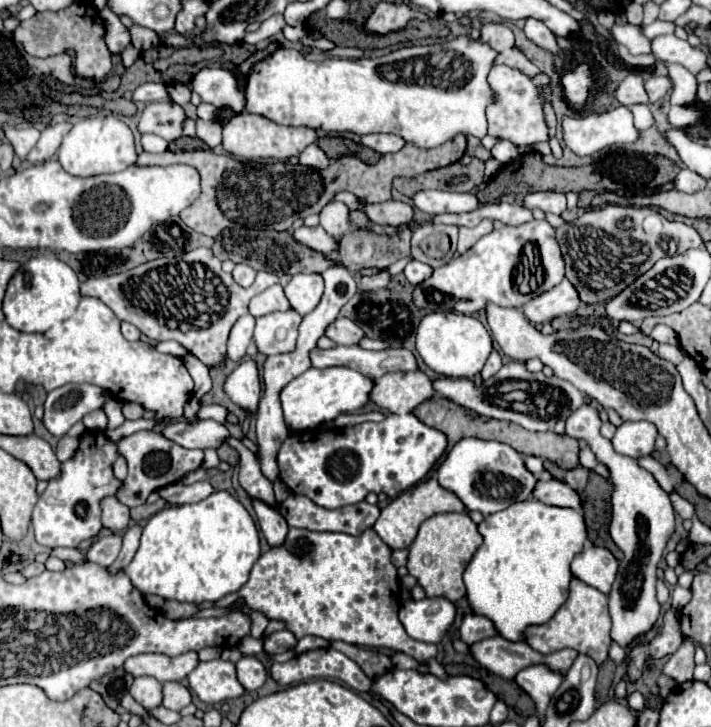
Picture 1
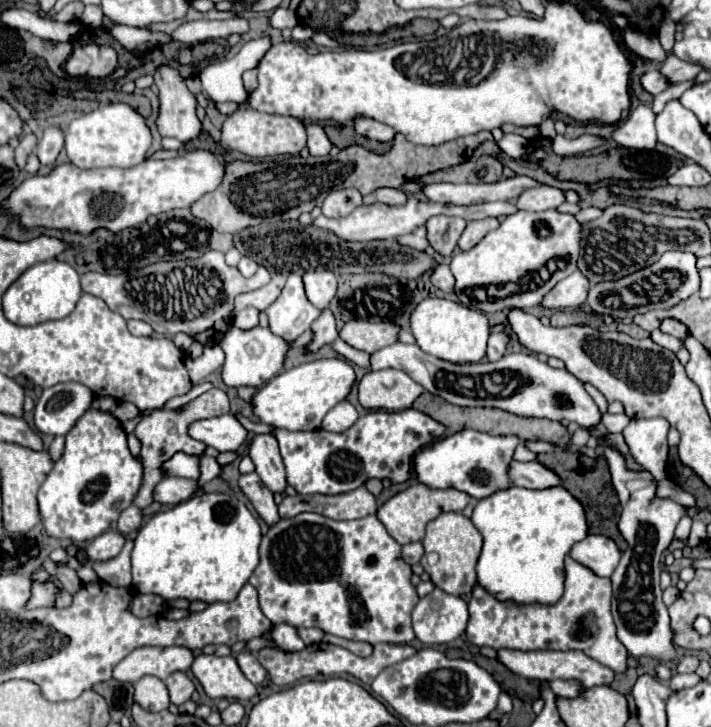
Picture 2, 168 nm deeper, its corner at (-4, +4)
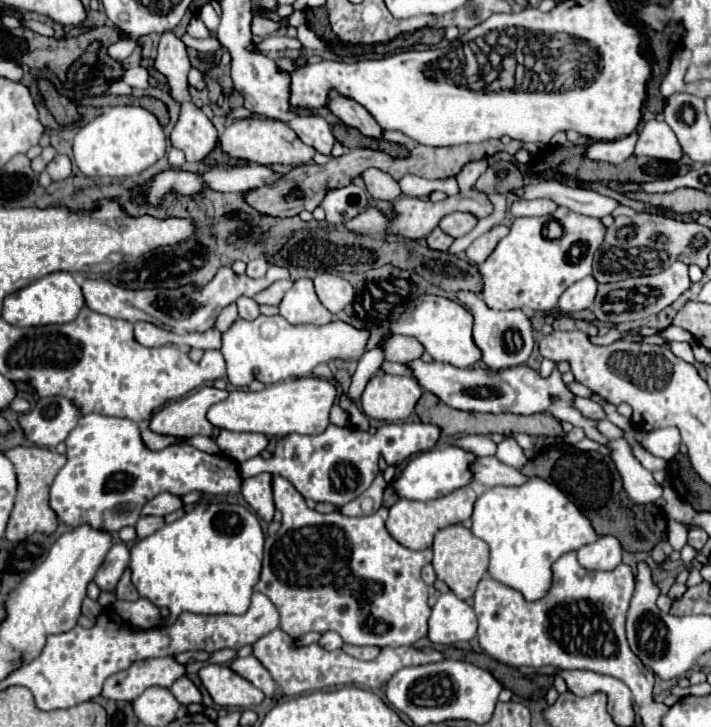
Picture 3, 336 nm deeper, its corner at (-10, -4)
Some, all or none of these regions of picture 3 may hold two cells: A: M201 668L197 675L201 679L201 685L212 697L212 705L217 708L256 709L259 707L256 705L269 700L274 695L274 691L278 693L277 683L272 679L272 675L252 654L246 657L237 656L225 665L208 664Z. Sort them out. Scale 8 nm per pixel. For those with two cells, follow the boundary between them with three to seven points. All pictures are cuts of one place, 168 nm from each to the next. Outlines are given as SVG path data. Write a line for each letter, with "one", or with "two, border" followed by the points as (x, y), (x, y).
A: two, border (227, 663), (235, 672), (249, 680), (266, 699)

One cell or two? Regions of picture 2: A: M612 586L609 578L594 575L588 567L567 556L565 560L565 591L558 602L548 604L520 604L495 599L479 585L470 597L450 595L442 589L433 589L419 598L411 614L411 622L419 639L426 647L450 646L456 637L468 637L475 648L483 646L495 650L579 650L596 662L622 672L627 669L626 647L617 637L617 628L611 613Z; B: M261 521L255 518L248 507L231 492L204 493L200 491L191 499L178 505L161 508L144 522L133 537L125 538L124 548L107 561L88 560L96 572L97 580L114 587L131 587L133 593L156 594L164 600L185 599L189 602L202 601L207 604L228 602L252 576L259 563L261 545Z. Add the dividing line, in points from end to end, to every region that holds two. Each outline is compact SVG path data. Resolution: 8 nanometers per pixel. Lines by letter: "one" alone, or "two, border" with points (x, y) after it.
A: two, border (467, 599), (468, 618), (463, 636)
B: two, border (133, 537), (130, 553), (131, 586)

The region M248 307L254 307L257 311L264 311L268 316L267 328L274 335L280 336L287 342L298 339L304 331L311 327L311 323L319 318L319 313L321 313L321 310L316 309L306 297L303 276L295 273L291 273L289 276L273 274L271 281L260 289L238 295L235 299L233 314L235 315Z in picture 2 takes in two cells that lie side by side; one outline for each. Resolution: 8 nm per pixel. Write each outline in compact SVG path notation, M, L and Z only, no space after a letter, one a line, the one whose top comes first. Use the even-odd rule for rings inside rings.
M291 273L278 299L265 310L267 328L284 341L298 339L311 323L319 318L321 310L308 301L303 285L303 276Z
M273 274L271 281L260 289L238 295L235 299L233 314L235 315L248 307L254 307L257 311L265 312L278 299L285 287L286 280L287 276L285 275Z

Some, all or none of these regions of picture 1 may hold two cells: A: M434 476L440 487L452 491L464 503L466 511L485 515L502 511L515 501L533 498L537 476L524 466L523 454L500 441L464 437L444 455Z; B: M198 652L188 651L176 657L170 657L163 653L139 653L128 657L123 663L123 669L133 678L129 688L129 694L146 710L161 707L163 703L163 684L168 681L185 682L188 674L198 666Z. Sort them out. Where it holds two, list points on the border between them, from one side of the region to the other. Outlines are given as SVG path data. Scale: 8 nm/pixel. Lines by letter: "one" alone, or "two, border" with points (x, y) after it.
A: one
B: two, border (133, 678), (148, 675), (163, 683)

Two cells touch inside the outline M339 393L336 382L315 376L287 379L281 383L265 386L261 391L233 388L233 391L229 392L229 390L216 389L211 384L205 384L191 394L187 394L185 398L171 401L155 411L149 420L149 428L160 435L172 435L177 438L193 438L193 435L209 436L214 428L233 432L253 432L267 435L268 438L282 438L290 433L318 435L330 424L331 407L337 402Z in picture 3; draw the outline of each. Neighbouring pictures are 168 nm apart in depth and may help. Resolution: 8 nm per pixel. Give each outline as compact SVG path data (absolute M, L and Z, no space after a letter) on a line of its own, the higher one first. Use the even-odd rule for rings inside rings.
M315 376L287 379L265 386L261 391L233 388L226 399L210 406L206 419L218 430L253 432L268 438L282 438L290 433L318 435L330 424L331 407L337 402L339 393L336 382Z
M205 384L185 398L171 401L155 411L149 420L149 428L160 435L177 438L209 436L215 427L206 419L206 413L210 406L226 399L228 394L229 390L216 389L211 384Z

